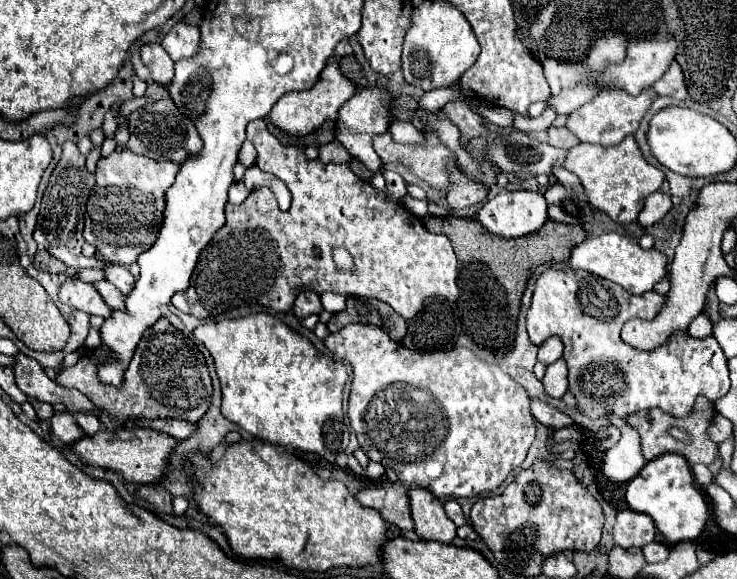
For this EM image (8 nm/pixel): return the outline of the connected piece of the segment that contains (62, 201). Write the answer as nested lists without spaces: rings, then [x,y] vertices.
[[[66,142],[64,152],[62,152],[62,160],[54,168],[50,182],[48,182],[44,196],[42,196],[42,208],[38,214],[34,240],[36,240],[38,248],[48,250],[54,258],[58,258],[60,262],[64,262],[70,268],[76,268],[78,272],[84,268],[98,268],[98,270],[106,268],[106,262],[102,262],[98,258],[86,258],[82,254],[84,212],[86,212],[86,200],[88,200],[92,188],[94,188],[94,174],[90,174],[86,170],[84,156],[78,152],[74,142]]]

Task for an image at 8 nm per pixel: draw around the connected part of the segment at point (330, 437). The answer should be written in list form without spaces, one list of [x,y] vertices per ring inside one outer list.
[[[254,312],[236,320],[206,322],[194,328],[194,336],[210,350],[214,358],[216,374],[222,386],[224,418],[236,422],[240,428],[260,440],[302,452],[316,452],[330,462],[336,462],[336,456],[346,450],[348,426],[342,412],[342,394],[348,372],[340,360],[324,356],[312,346],[312,342],[304,340],[284,320],[268,312]]]

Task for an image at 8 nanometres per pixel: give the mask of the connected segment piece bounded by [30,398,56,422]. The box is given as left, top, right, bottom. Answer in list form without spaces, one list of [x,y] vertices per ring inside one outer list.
[[[30,398],[30,402],[32,402],[32,406],[34,406],[34,410],[36,410],[38,418],[40,418],[40,420],[44,420],[44,422],[50,422],[50,416],[54,416],[54,414],[56,414],[56,412],[54,412],[54,408],[52,408],[52,404],[38,402],[38,400],[32,400],[32,398]]]

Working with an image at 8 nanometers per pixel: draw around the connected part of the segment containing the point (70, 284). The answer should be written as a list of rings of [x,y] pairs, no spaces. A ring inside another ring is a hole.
[[[78,276],[66,280],[60,286],[60,294],[58,294],[60,302],[68,304],[70,308],[82,310],[86,314],[98,314],[102,318],[110,316],[110,308],[108,304],[100,298],[100,292],[94,288],[94,284],[88,284],[84,280],[80,280]]]

